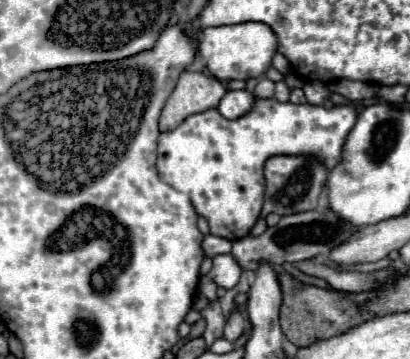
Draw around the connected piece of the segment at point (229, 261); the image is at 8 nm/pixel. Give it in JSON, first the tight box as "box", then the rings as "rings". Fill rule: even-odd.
{"box":[210,254,242,290],"rings":[[[222,254],[222,256],[214,258],[212,270],[210,270],[210,278],[212,278],[212,282],[216,286],[230,290],[230,288],[234,288],[238,284],[240,272],[242,272],[242,268],[232,258],[232,254]]]}

